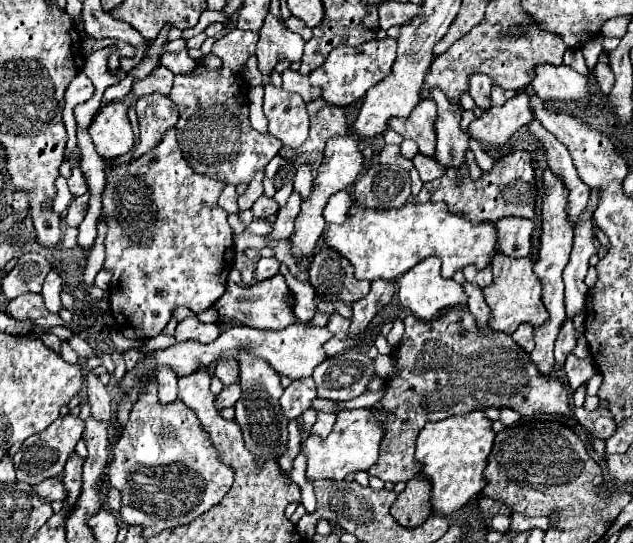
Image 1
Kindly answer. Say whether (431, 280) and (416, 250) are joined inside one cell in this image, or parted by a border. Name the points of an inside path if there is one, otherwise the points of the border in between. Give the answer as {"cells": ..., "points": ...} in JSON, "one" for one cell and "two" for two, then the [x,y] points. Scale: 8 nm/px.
{"cells":"two","points":[[396,282],[398,277],[408,272],[413,266],[433,256],[441,259],[442,275],[445,278],[453,279]]}

